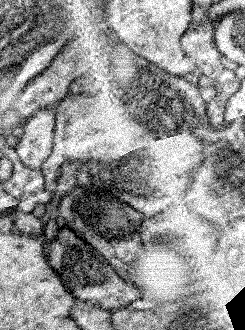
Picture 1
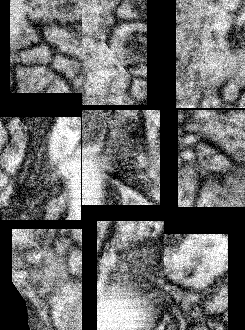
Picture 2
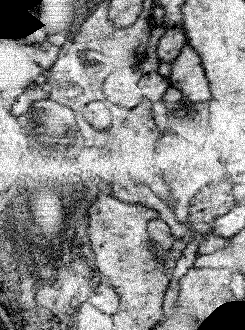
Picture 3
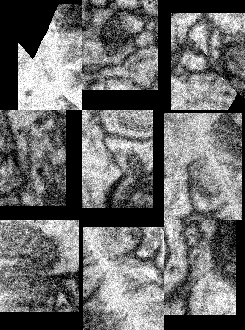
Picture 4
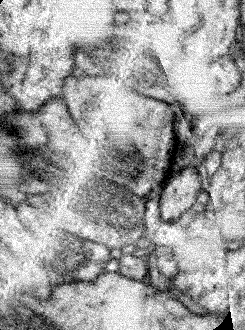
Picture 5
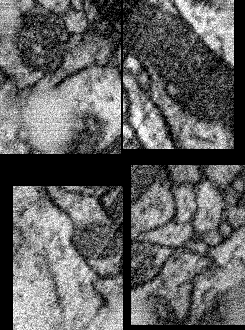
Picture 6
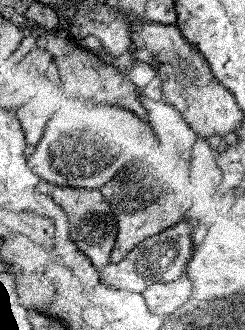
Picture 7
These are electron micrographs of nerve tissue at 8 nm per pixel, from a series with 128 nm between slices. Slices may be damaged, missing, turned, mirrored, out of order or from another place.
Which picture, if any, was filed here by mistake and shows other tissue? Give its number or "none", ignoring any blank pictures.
3

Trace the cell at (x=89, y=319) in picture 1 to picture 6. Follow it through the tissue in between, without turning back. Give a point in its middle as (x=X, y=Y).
(x=174, y=283)

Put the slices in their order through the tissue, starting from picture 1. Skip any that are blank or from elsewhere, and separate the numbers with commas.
1, 5, 7, 4, 6, 2

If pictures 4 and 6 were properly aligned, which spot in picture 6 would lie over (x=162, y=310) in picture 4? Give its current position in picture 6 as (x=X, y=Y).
(x=234, y=259)

